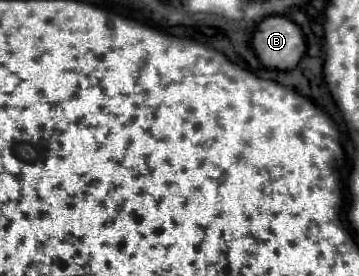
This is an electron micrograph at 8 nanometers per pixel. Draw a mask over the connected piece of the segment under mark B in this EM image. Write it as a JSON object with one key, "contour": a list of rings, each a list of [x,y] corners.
{"contour":[[[284,16],[264,18],[252,46],[260,62],[272,70],[294,70],[306,52],[302,30]]]}

